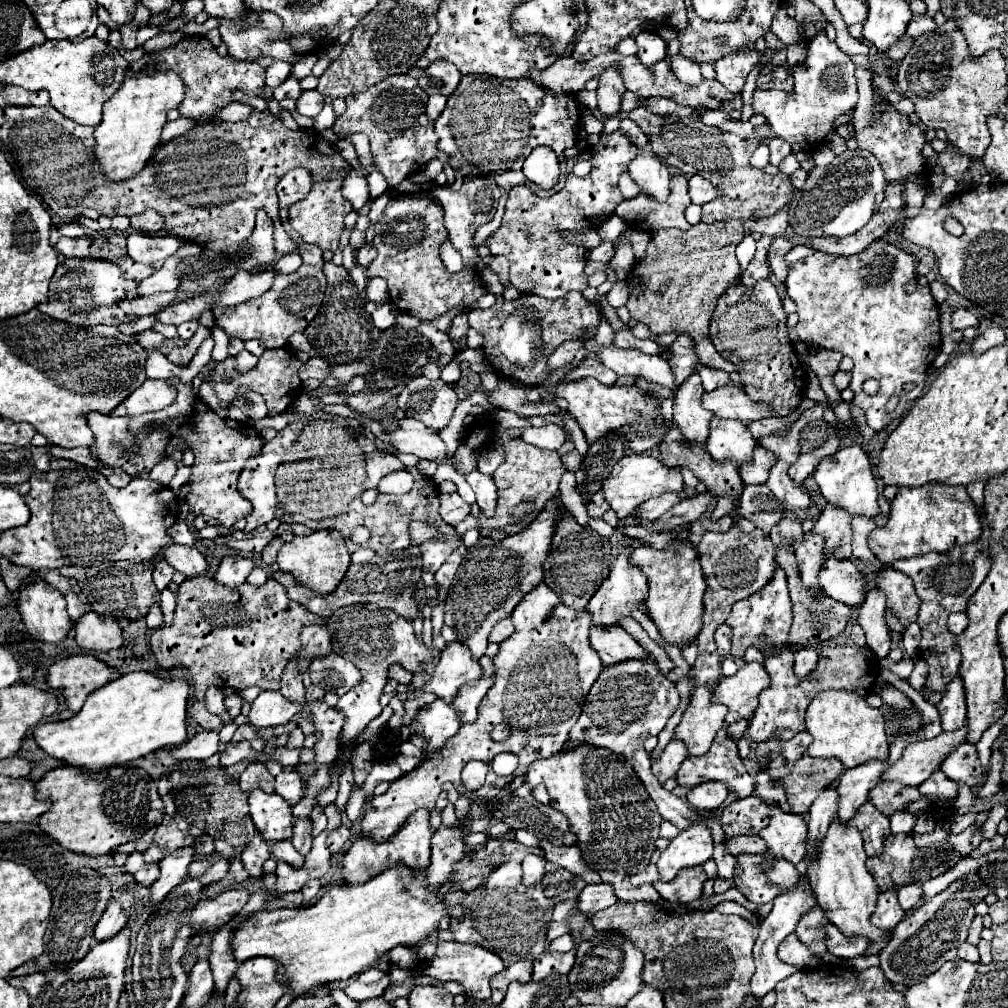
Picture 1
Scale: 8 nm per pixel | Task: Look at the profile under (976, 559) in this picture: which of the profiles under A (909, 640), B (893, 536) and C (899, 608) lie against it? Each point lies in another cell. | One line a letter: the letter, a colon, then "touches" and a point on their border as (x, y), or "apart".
A: touches (920, 637)
B: touches (933, 551)
C: touches (913, 586)

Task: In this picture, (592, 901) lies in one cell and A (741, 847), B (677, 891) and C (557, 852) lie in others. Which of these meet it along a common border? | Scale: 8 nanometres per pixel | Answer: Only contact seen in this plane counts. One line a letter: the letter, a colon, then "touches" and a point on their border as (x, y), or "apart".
A: apart
B: apart
C: touches (594, 883)

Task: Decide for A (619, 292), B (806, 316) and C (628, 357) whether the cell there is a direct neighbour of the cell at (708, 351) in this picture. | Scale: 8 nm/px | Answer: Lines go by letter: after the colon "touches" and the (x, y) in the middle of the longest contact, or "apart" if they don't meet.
A: touches (629, 291)
B: apart
C: apart

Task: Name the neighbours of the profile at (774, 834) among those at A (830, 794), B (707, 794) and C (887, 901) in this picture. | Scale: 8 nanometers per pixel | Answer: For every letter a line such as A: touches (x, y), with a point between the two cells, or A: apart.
A: touches (806, 839)
B: apart
C: apart

